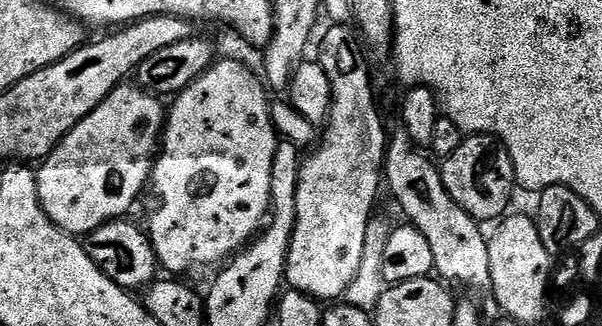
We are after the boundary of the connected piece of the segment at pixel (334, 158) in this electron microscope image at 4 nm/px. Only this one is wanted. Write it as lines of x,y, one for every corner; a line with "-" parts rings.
336,25
333,29
326,30
320,41
318,60
322,71
326,71
326,79
330,79
332,106
318,144
314,151
305,156
309,157
305,159
300,174
295,178
298,195
294,203
298,207
298,215
288,248
288,262
284,268
288,289
296,289
321,303
339,302
350,283
354,283
358,267
362,267
366,227
374,215
375,209
372,208
376,205
376,196
379,195
380,189
382,193
384,154
388,151
390,140
390,133
384,130
384,121
380,118
379,107
376,106
376,93
372,90
372,77
368,74
369,58
362,48
361,38
349,29
344,25

